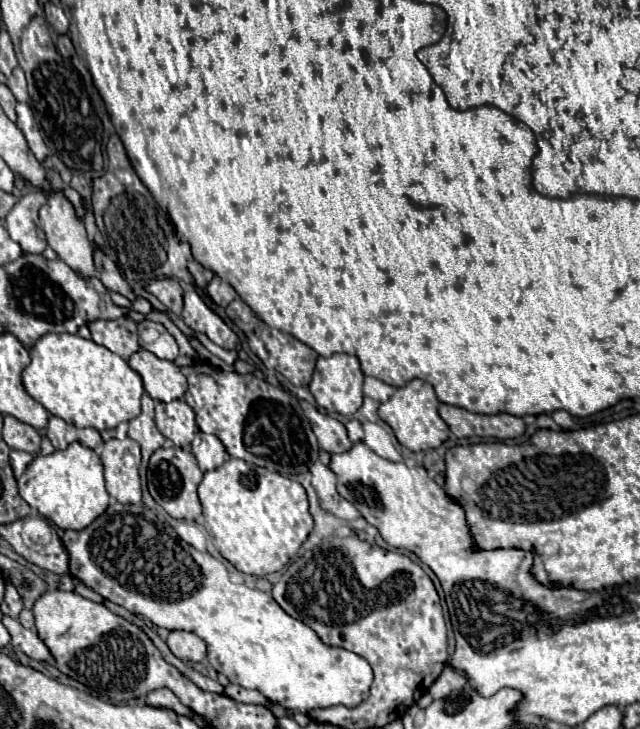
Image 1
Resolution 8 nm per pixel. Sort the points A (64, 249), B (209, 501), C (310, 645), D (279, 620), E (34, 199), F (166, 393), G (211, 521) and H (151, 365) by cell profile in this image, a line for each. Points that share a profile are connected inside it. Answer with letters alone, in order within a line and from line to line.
A
B G
C D
E
F H

